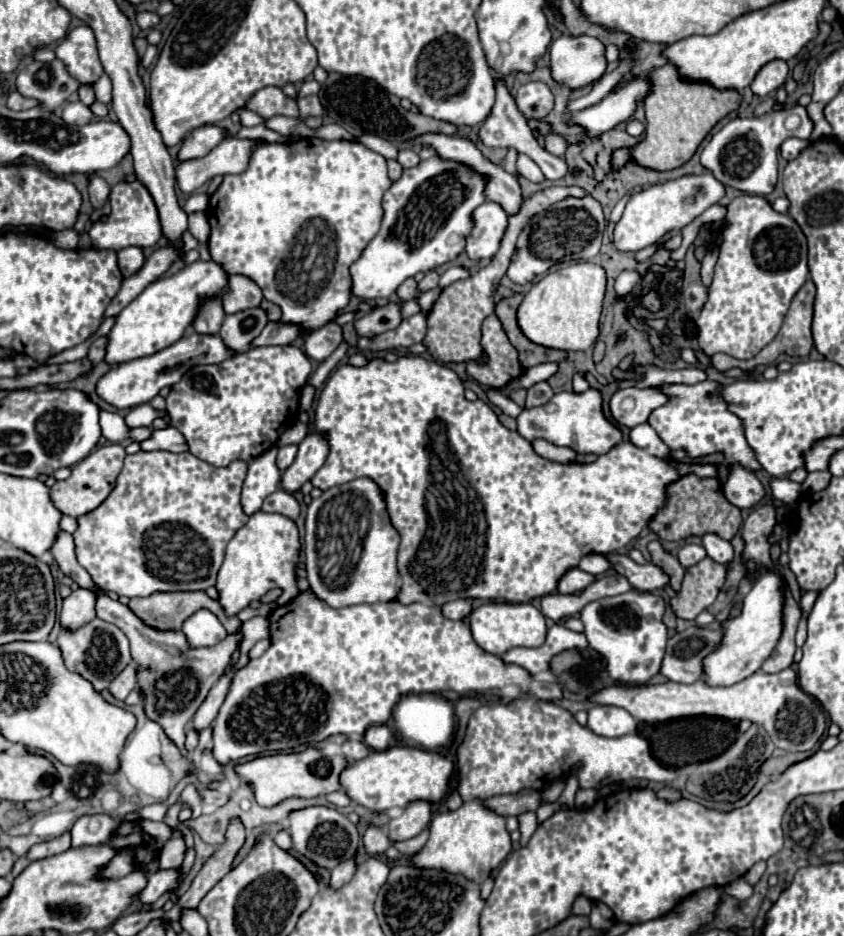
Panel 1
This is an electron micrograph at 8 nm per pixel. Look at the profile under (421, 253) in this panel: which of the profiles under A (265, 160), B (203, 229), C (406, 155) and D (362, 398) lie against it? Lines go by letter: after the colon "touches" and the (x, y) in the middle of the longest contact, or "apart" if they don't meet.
A: touches (370, 239)
B: apart
C: touches (412, 166)
D: apart

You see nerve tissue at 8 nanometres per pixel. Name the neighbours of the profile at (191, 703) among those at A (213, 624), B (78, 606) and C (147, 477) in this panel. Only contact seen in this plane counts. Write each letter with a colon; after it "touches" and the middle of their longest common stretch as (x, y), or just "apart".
A: touches (199, 646)
B: touches (94, 596)
C: touches (80, 563)

